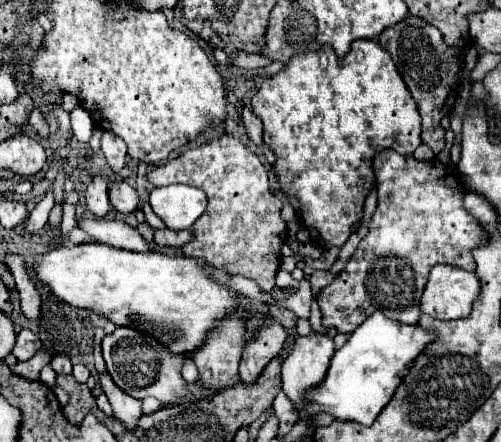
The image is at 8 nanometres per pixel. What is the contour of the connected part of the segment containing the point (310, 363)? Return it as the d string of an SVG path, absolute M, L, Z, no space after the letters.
M328 334L296 338L282 364L282 390L296 410L302 408L302 392L314 388L314 384L320 384L326 378L332 354L334 342Z

